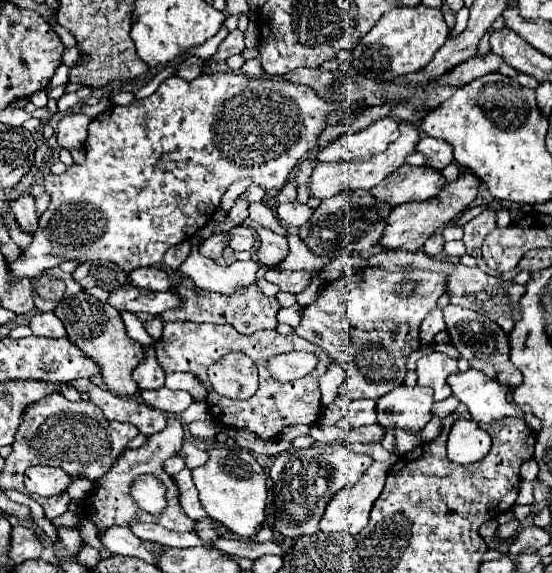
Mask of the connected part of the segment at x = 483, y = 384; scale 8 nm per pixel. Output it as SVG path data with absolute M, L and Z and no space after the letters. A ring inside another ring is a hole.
M479 370L459 372L447 378L453 396L467 406L475 422L491 424L503 416L519 416L515 404L507 402L507 386L491 380Z

